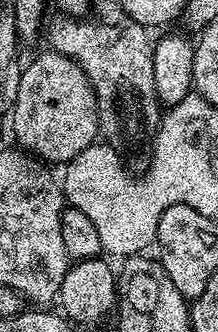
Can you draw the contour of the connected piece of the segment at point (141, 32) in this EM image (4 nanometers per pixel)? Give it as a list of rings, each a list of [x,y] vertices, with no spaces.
[[[55,17],[55,20],[46,28],[45,37],[47,35],[46,46],[52,51],[61,53],[65,57],[69,57],[74,63],[79,63],[81,69],[91,79],[91,87],[95,90],[95,100],[97,101],[97,109],[99,110],[99,135],[110,146],[116,149],[124,149],[123,147],[139,147],[142,143],[150,144],[154,140],[155,134],[159,132],[159,120],[161,118],[161,104],[157,97],[157,85],[154,84],[153,79],[153,57],[155,56],[155,48],[153,46],[153,39],[150,39],[148,28],[141,26],[140,23],[133,23],[130,21],[123,21],[120,27],[114,27],[111,23],[83,23],[87,21],[80,21],[75,17]]]

